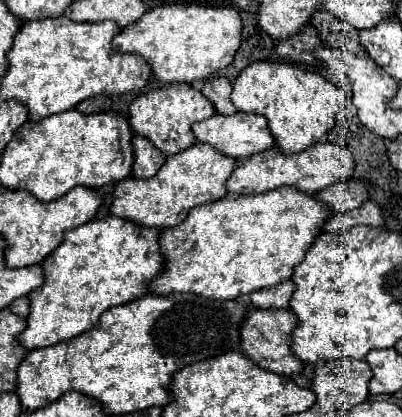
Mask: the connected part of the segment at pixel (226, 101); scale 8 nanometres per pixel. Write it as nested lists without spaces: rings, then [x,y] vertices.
[[[226,77],[206,79],[202,89],[200,89],[200,93],[214,105],[216,113],[220,113],[220,115],[236,113],[236,107],[230,101],[230,91],[232,91],[232,85]]]

